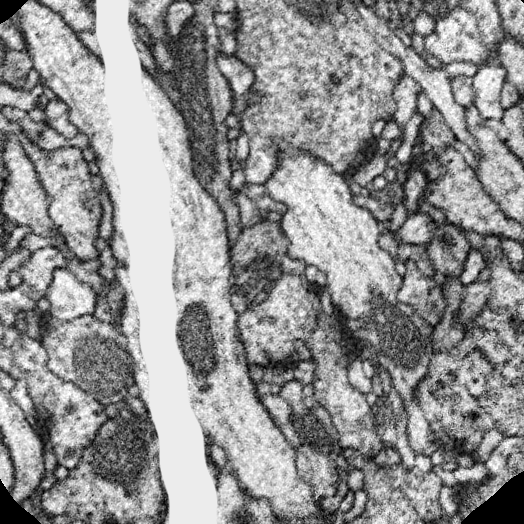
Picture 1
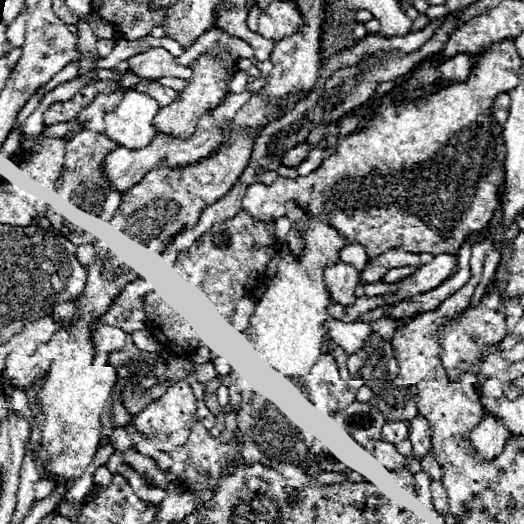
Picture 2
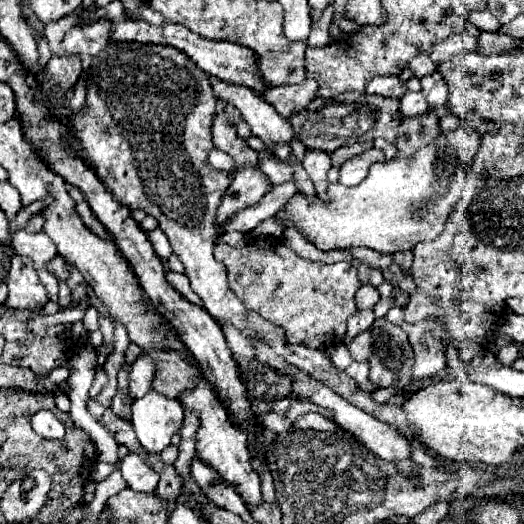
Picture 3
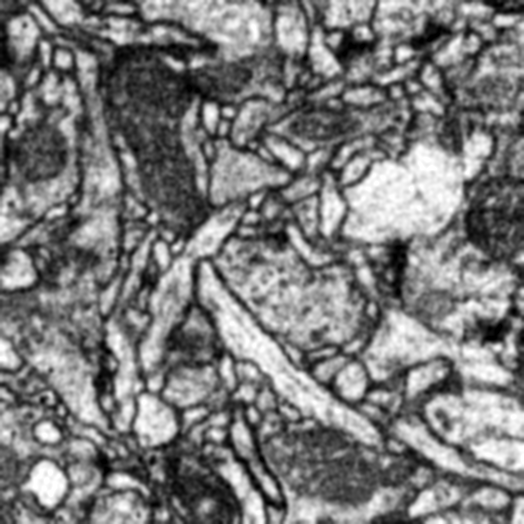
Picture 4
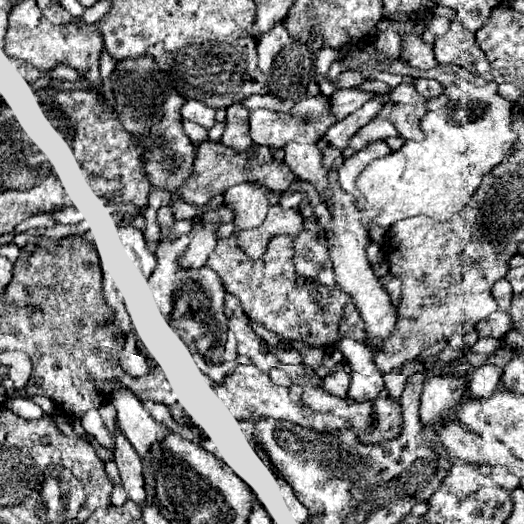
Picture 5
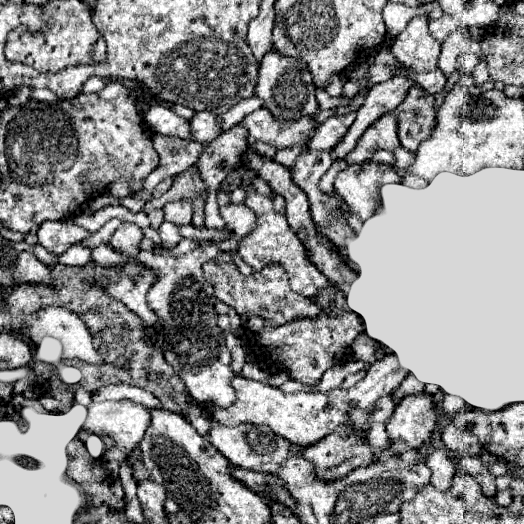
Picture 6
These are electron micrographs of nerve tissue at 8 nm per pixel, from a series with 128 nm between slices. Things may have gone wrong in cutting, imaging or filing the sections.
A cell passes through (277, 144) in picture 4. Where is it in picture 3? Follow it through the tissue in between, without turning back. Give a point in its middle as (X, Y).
(265, 123)

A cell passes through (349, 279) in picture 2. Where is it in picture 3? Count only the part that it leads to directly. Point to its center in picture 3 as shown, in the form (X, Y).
(247, 190)

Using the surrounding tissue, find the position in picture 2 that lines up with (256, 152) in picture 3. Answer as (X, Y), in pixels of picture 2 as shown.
(362, 277)

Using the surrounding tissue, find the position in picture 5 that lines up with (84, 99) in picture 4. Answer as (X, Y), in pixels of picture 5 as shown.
(82, 92)

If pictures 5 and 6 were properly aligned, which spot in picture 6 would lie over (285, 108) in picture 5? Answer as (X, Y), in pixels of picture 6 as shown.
(287, 115)

